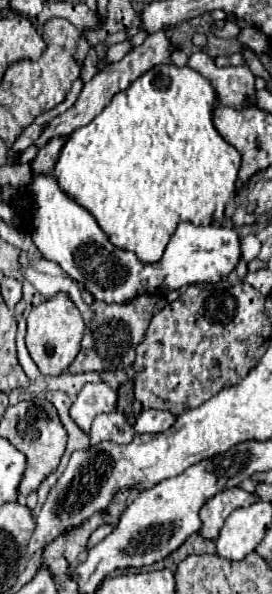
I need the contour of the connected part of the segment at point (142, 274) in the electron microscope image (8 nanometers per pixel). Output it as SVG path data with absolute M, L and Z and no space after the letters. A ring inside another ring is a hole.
M37 175L33 177L29 197L33 199L33 207L29 207L29 213L33 217L33 243L37 249L57 265L83 289L87 289L97 301L103 303L129 303L129 299L135 299L137 295L157 295L157 293L169 293L175 289L183 289L185 285L195 283L217 283L223 277L227 277L239 257L239 235L235 229L219 227L219 225L207 225L207 227L195 227L191 223L181 223L177 231L173 233L165 255L157 263L143 263L137 259L133 251L125 251L115 247L109 237L101 231L95 217L77 205L73 199L69 199L57 185L53 177ZM131 285L131 291L113 293L115 289L127 289Z

